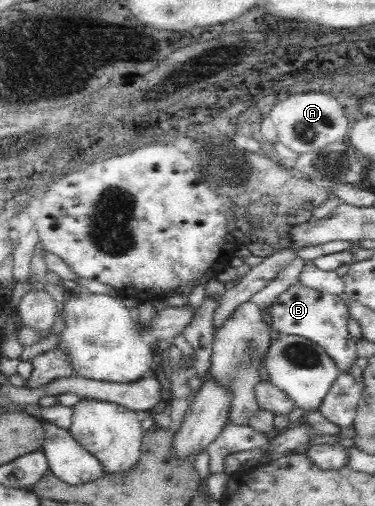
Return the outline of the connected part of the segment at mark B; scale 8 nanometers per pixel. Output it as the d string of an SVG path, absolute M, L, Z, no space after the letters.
M300 282L281 293L268 308L273 330L283 335L300 336L321 345L340 371L348 371L358 358L356 339L347 332L350 312L341 297L311 289Z

